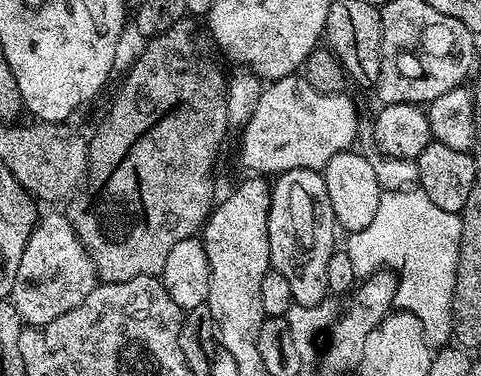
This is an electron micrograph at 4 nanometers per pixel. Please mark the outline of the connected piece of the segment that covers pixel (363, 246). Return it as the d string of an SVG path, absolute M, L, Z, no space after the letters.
M417 186L398 192L382 191L375 218L361 232L348 233L347 239L343 249L351 258L355 276L364 278L382 270L399 274L394 305L423 322L430 349L446 347L455 336L453 291L461 241L460 215L435 206Z

